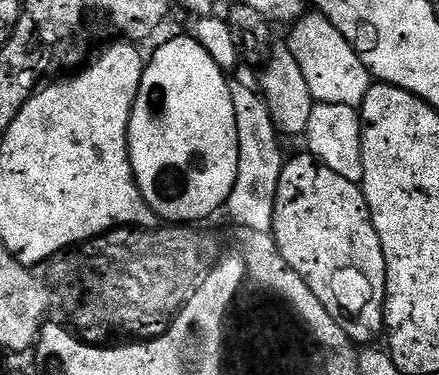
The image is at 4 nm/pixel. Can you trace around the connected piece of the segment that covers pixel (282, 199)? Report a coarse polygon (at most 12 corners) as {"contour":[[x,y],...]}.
{"contour":[[284,161],[279,254],[358,346],[385,332],[360,184]]}

